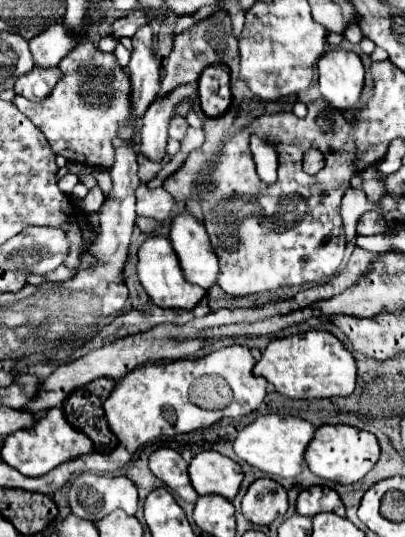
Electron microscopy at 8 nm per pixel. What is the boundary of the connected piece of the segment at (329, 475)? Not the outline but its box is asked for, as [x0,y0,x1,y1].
[305,425,381,485]

